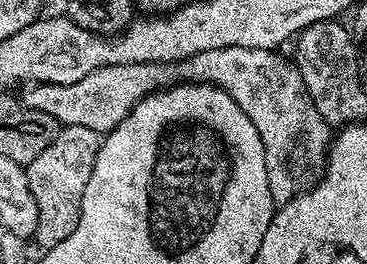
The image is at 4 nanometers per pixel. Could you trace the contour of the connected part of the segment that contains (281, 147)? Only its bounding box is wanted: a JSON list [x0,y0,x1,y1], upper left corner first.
[20,48,332,203]

